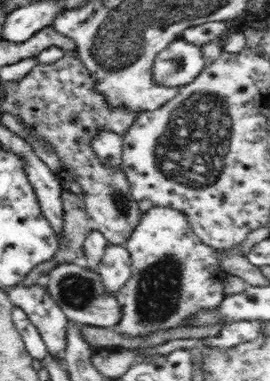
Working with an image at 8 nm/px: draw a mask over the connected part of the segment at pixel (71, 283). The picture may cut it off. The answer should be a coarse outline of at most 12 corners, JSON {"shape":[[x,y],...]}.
{"shape":[[62,262],[40,277],[70,322],[109,328],[117,296],[94,270]]}

